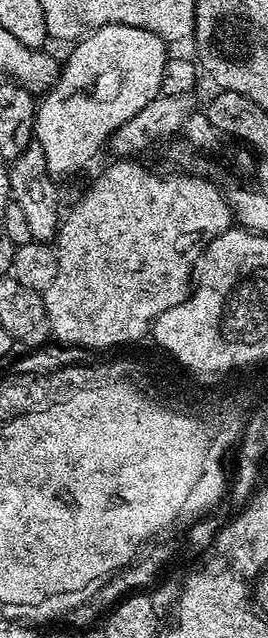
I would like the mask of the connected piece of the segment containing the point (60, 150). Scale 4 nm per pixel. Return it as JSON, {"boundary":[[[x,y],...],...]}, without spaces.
{"boundary":[[[110,23],[86,34],[74,46],[66,63],[62,64],[56,80],[42,96],[35,114],[35,138],[45,154],[46,167],[51,175],[62,179],[87,166],[99,150],[108,146],[111,134],[131,117],[137,117],[149,101],[159,98],[163,90],[163,74],[169,58],[168,44],[152,31]]]}

